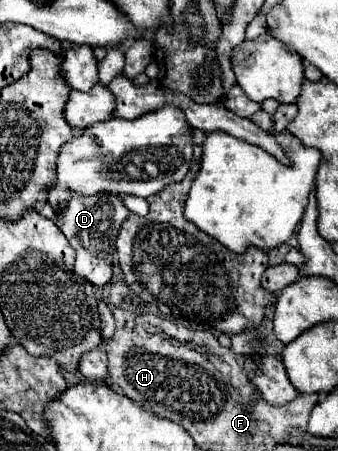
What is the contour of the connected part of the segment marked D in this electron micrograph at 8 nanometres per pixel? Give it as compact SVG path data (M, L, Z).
M71 193L71 199L67 201L67 207L53 217L55 225L63 231L63 235L69 239L69 245L75 249L75 273L91 281L93 285L103 287L111 281L113 273L113 253L115 253L115 239L117 233L127 221L131 211L125 207L121 195L113 193L97 193L97 195L79 195Z

